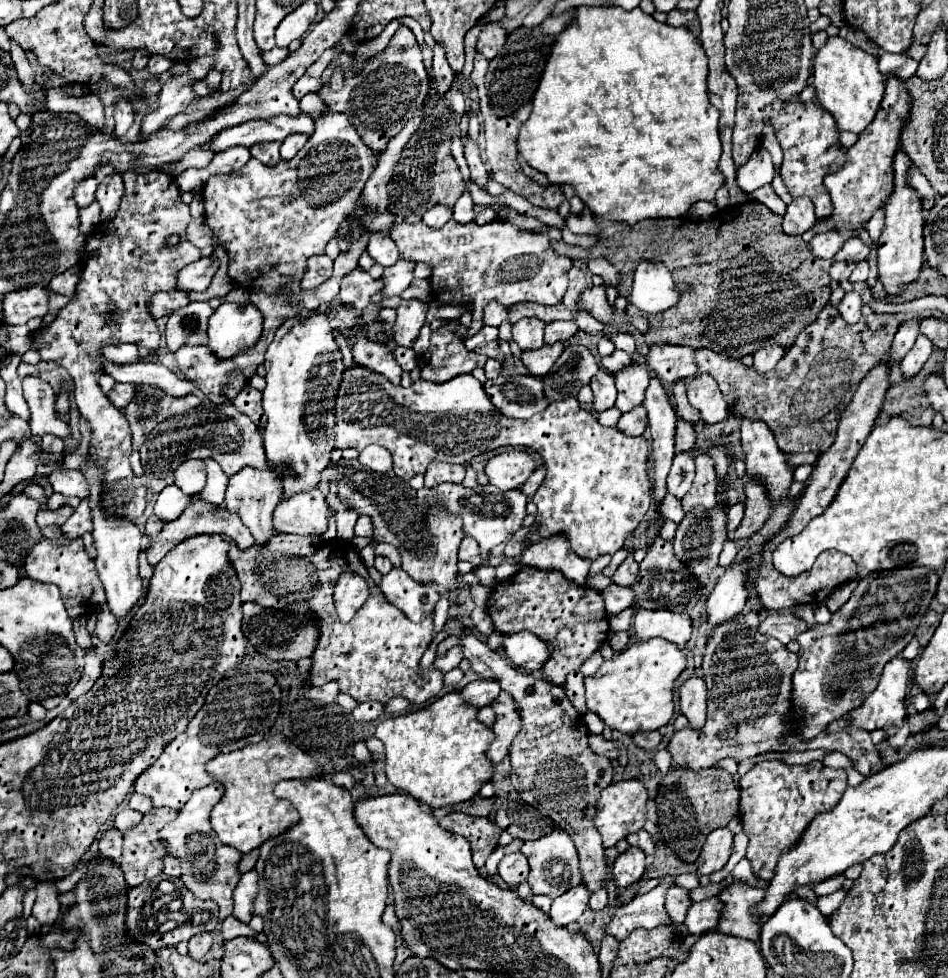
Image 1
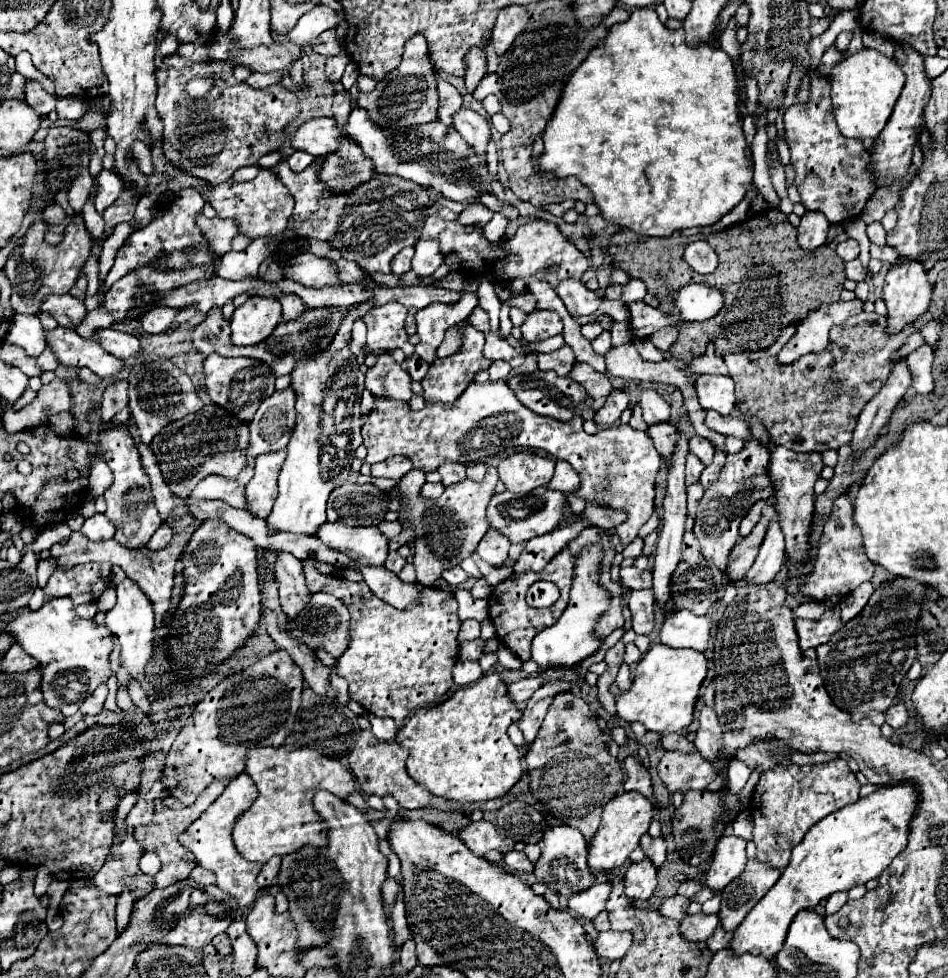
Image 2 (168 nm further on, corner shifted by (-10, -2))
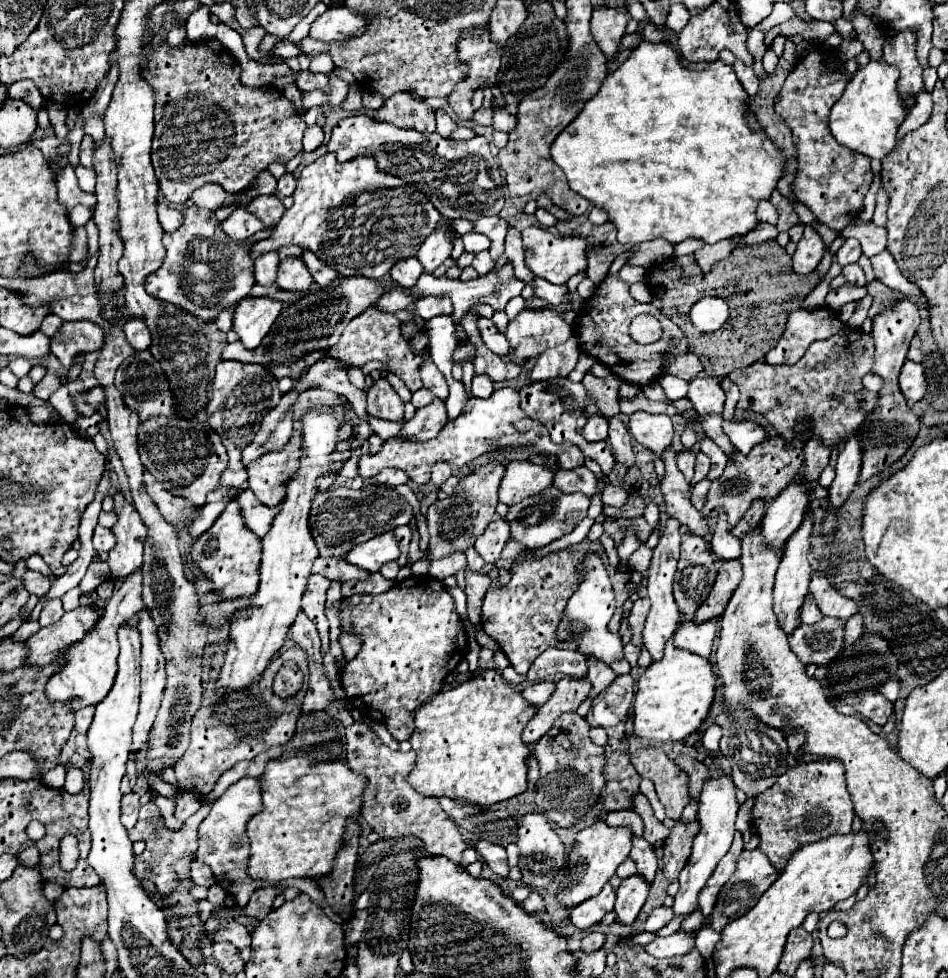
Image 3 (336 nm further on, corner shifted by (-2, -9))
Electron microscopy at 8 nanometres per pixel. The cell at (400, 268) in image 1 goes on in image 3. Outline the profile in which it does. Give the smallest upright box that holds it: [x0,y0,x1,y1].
[416,220,456,274]

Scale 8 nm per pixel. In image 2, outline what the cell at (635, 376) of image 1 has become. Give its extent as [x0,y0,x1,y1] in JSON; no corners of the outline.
[638,391,670,425]

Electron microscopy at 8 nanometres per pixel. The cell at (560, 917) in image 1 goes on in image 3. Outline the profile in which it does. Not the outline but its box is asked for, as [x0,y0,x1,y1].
[570,884,614,930]

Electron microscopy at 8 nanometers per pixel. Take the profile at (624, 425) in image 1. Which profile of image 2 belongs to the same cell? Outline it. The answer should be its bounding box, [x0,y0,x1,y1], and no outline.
[648,423,678,467]

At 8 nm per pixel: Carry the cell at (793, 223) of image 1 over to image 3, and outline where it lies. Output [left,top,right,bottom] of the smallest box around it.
[792,226,824,274]

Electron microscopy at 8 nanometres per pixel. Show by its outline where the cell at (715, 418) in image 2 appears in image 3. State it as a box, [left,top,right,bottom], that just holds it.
[724,420,766,454]

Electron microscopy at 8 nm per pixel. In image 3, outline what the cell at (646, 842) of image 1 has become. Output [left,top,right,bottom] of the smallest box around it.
[630,838,658,882]

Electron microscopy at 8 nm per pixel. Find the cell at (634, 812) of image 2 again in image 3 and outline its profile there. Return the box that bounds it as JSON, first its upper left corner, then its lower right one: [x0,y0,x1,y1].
[558,820,632,908]

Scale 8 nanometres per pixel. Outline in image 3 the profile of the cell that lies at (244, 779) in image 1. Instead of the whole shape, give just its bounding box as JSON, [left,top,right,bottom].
[246,756,366,882]

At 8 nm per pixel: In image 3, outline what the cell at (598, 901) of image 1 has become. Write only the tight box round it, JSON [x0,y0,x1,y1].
[582,932,604,952]

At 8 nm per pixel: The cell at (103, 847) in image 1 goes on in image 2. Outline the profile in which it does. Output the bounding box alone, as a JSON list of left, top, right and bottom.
[116,889,134,934]

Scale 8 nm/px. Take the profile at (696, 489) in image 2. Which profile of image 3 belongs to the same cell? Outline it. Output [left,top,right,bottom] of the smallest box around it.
[692,480,710,510]

